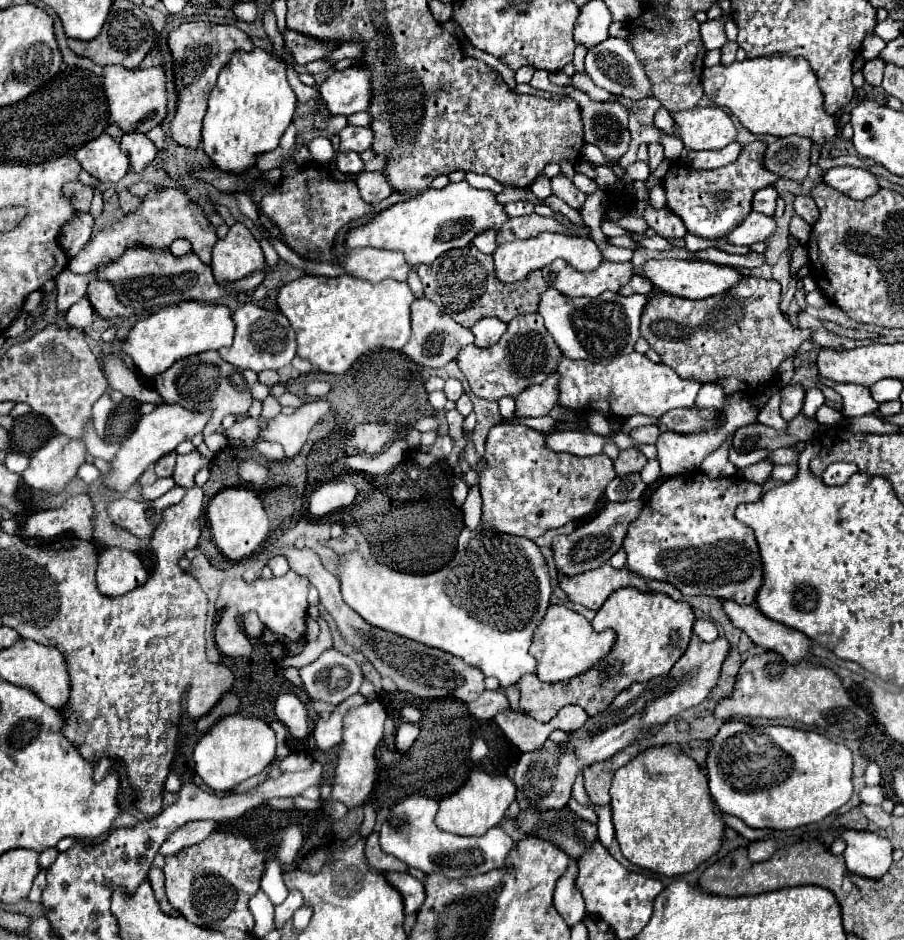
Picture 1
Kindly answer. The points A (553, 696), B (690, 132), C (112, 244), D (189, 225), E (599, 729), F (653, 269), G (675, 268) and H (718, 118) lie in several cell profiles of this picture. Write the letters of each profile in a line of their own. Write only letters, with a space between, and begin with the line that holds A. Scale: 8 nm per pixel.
A
B H
C D
E
F G

